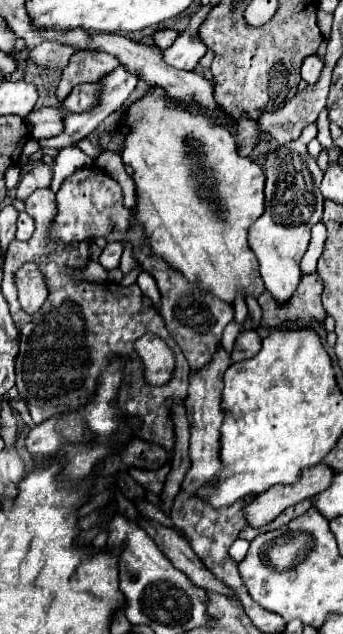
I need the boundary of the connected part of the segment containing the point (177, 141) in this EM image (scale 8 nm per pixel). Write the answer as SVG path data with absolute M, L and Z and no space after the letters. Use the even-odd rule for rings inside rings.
M154 88L152 94L130 104L128 112L132 128L126 136L122 158L134 170L132 178L138 188L138 204L132 210L148 232L152 252L162 256L174 270L184 272L190 282L200 280L204 290L212 290L214 296L226 302L234 302L238 290L244 292L244 296L260 296L264 284L260 280L258 260L248 244L248 228L264 212L262 168L238 154L234 138L226 128L214 126L212 120L202 114L168 106L160 88Z

